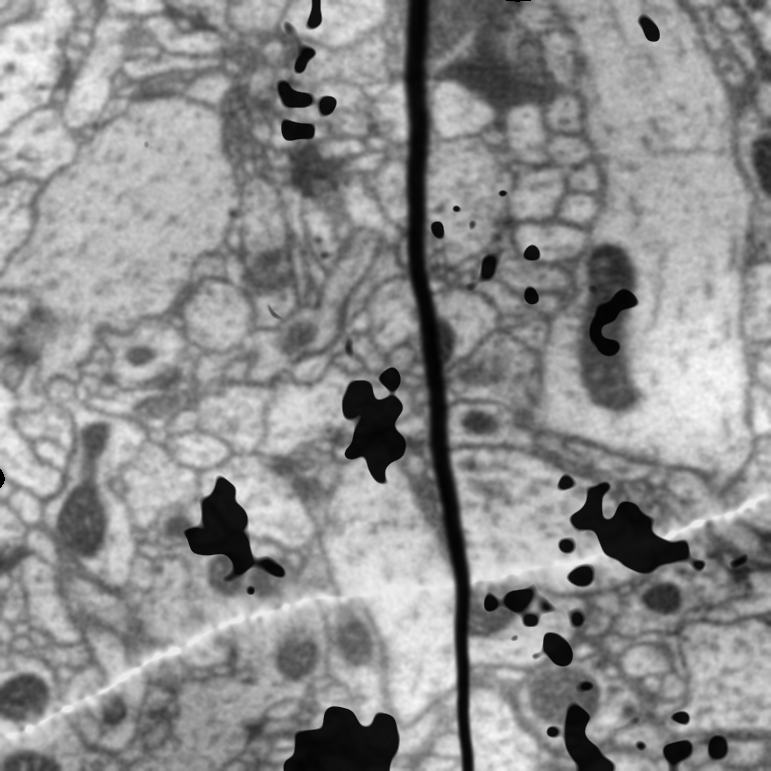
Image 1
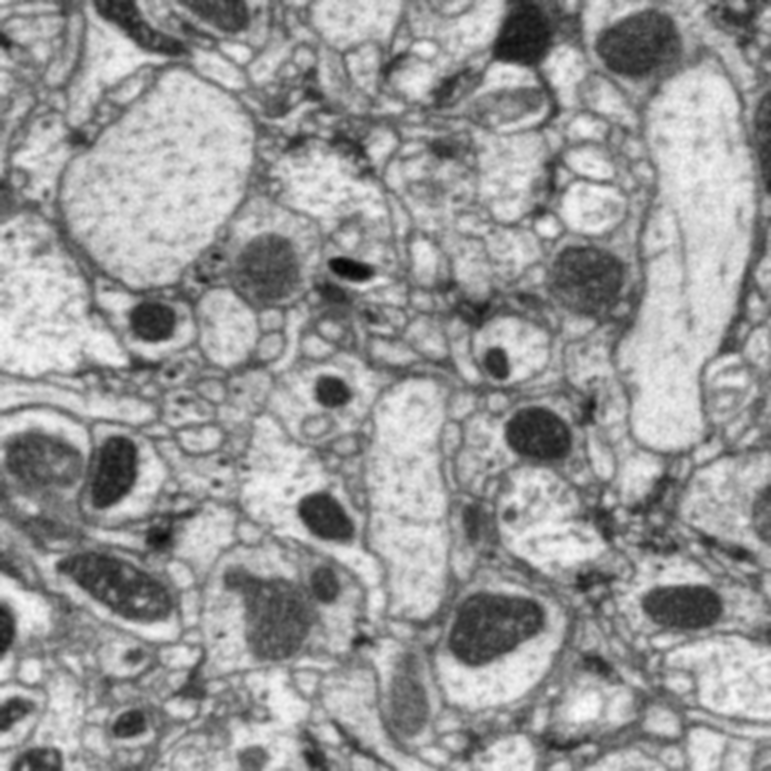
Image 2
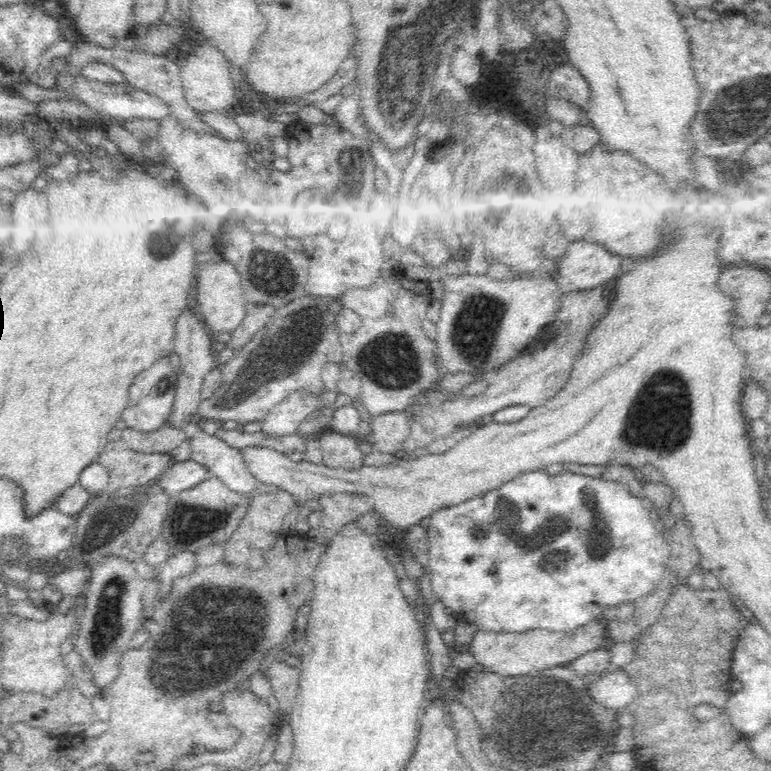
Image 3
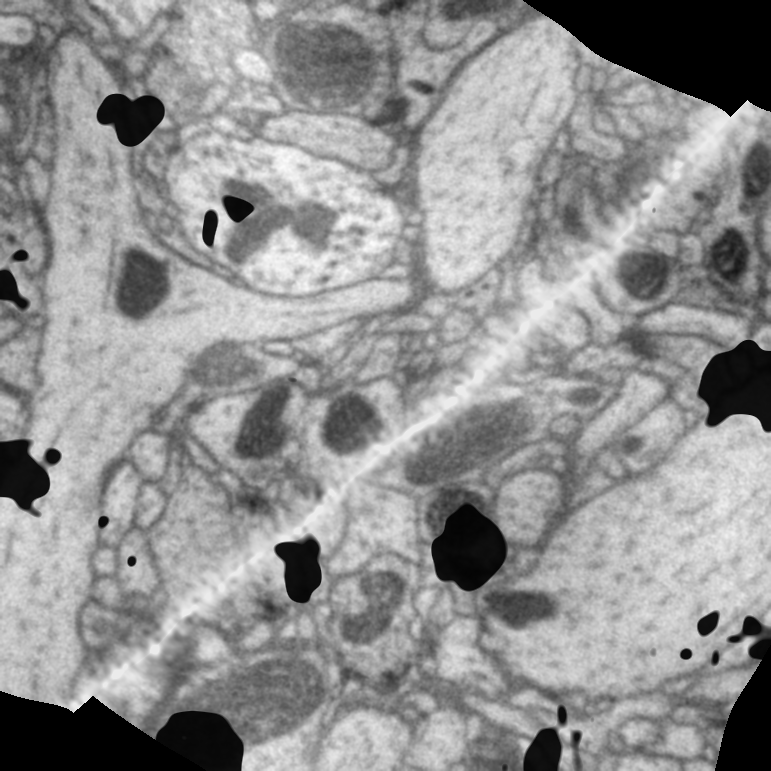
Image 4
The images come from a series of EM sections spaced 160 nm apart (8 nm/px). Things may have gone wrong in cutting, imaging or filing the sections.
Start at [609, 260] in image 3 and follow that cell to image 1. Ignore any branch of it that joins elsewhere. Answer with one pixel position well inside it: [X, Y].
[547, 243]

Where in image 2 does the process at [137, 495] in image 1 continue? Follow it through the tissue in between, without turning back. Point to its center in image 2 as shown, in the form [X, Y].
[205, 478]

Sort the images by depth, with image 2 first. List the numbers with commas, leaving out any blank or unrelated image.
2, 1, 4, 3

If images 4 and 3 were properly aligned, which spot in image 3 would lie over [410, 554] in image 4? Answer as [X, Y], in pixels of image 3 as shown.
[306, 229]

